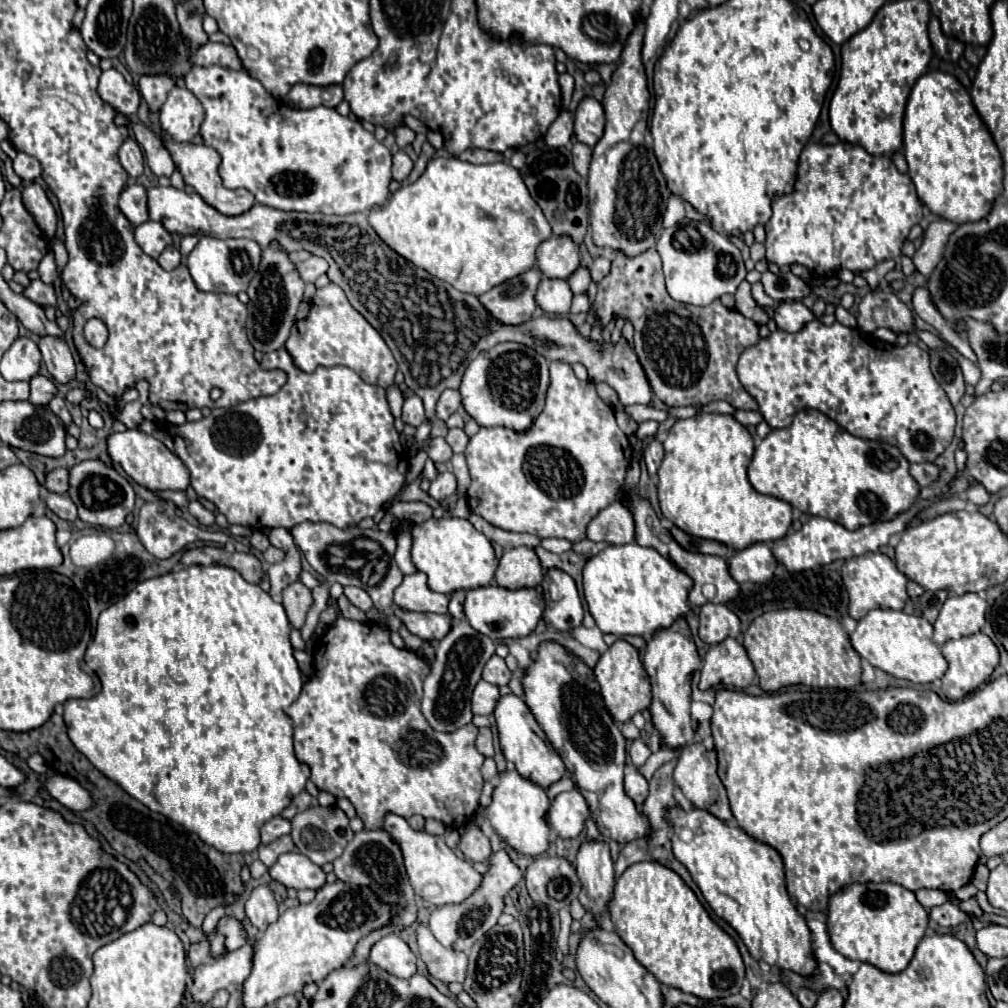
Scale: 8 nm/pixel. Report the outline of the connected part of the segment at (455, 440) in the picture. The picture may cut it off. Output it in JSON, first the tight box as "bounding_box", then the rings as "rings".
{"bounding_box":[445,429,469,453],"rings":[[[449,429],[449,433],[447,433],[445,439],[447,439],[447,443],[451,445],[451,449],[455,453],[463,453],[465,447],[467,447],[467,443],[469,443],[469,437],[465,435],[463,429]]]}

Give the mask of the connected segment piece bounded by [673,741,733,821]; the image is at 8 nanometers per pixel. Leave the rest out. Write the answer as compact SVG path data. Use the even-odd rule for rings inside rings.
M693 741L693 743L685 745L681 757L677 759L677 767L675 767L673 777L681 785L685 797L693 805L707 809L709 813L713 813L715 817L719 817L723 821L733 819L729 799L727 799L727 791L725 791L725 787L723 787L723 783L721 783L721 779L717 775L717 753L715 753L715 749L705 749L705 745L699 743L699 741Z

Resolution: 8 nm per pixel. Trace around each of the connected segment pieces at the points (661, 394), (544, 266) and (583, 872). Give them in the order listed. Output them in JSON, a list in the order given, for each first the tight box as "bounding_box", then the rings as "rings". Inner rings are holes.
[{"bounding_box":[595,249,759,411],"rings":[[[647,249],[647,253],[641,253],[637,257],[623,257],[623,253],[617,253],[609,275],[599,283],[595,305],[601,317],[601,325],[607,325],[613,315],[623,315],[633,323],[635,353],[639,355],[639,361],[651,381],[651,389],[655,397],[663,401],[667,407],[687,407],[687,405],[705,405],[711,401],[729,401],[735,409],[757,411],[759,405],[739,383],[735,365],[739,361],[739,355],[747,347],[759,343],[759,327],[755,325],[755,321],[743,317],[739,311],[727,309],[719,299],[715,299],[711,305],[705,305],[705,307],[693,307],[693,305],[683,305],[673,301],[665,289],[661,257],[655,249]]]},{"bounding_box":[537,237,581,279],"rings":[[[571,237],[545,239],[537,249],[537,267],[553,279],[567,279],[581,263],[579,245]]]},{"bounding_box":[575,841,613,919],"rings":[[[583,841],[575,857],[577,875],[583,883],[579,901],[587,911],[601,919],[613,893],[613,861],[605,841]]]}]

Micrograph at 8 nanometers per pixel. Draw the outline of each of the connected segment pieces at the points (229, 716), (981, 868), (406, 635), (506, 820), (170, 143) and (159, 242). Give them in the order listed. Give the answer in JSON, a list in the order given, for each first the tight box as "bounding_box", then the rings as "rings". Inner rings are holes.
[{"bounding_box":[65,565,309,853],"rings":[[[189,565],[175,573],[165,573],[141,581],[127,597],[107,607],[97,621],[97,631],[87,647],[85,663],[101,679],[101,691],[91,699],[67,699],[65,701],[65,725],[71,743],[109,779],[119,783],[131,797],[147,805],[155,813],[163,813],[167,819],[179,823],[187,831],[197,833],[211,847],[221,853],[249,853],[261,843],[259,829],[271,817],[281,815],[281,811],[297,797],[309,779],[309,769],[295,757],[293,749],[293,725],[285,709],[301,693],[301,673],[293,657],[293,647],[289,643],[289,619],[281,603],[273,601],[259,585],[247,583],[235,569],[223,565]]]},{"bounding_box":[971,863,989,891],"rings":[[[979,863],[979,865],[975,867],[975,875],[973,875],[973,881],[971,881],[971,883],[973,883],[977,889],[985,891],[985,887],[987,887],[987,877],[989,877],[989,869],[987,869],[987,865]]]},{"bounding_box":[399,625,425,651],"rings":[[[404,625],[400,627],[399,634],[404,640],[405,647],[413,651],[418,651],[425,642],[421,638],[411,634]]]},{"bounding_box":[487,767,551,855],"rings":[[[513,767],[499,773],[499,783],[493,789],[493,801],[487,807],[489,821],[493,829],[519,853],[523,855],[541,855],[547,851],[551,843],[551,829],[543,821],[543,815],[547,813],[549,799],[545,795],[545,789],[535,785],[533,781],[521,777]]]},{"bounding_box":[157,133,255,215],"rings":[[[167,133],[157,135],[163,143],[163,147],[171,153],[175,167],[179,169],[179,173],[183,175],[185,183],[191,185],[209,205],[213,205],[217,211],[221,211],[223,215],[241,215],[243,211],[251,209],[255,203],[255,197],[251,193],[247,193],[247,189],[225,189],[223,181],[219,177],[219,153],[207,145],[195,145],[195,143],[175,143],[171,137],[167,137]]]},{"bounding_box":[135,221,171,259],"rings":[[[145,221],[139,227],[135,227],[135,243],[153,259],[159,257],[159,253],[171,245],[171,235],[159,225],[157,221]]]}]

